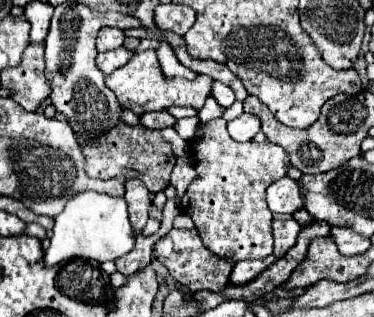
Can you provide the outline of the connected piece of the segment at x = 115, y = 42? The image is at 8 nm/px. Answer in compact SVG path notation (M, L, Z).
M103 27L99 31L97 37L97 49L99 51L109 51L109 49L117 49L121 47L125 41L125 35L121 29L113 29L113 27Z

